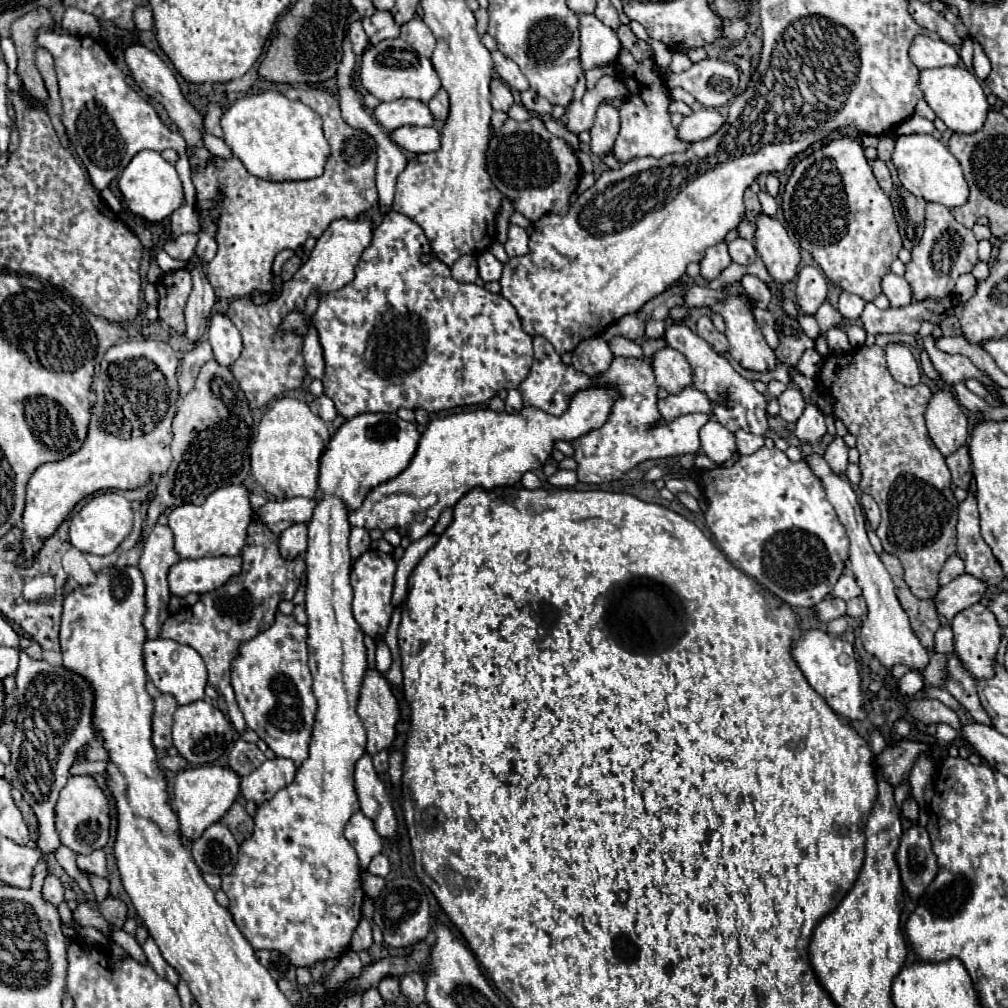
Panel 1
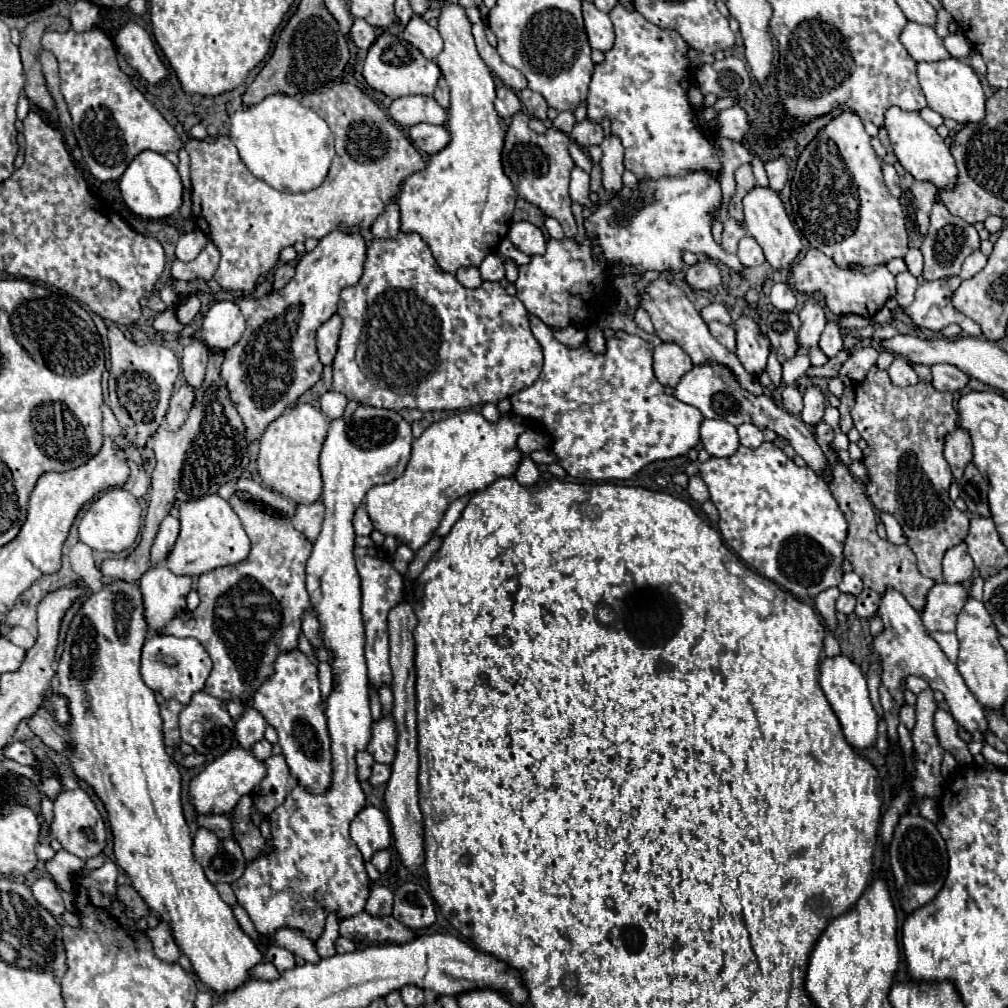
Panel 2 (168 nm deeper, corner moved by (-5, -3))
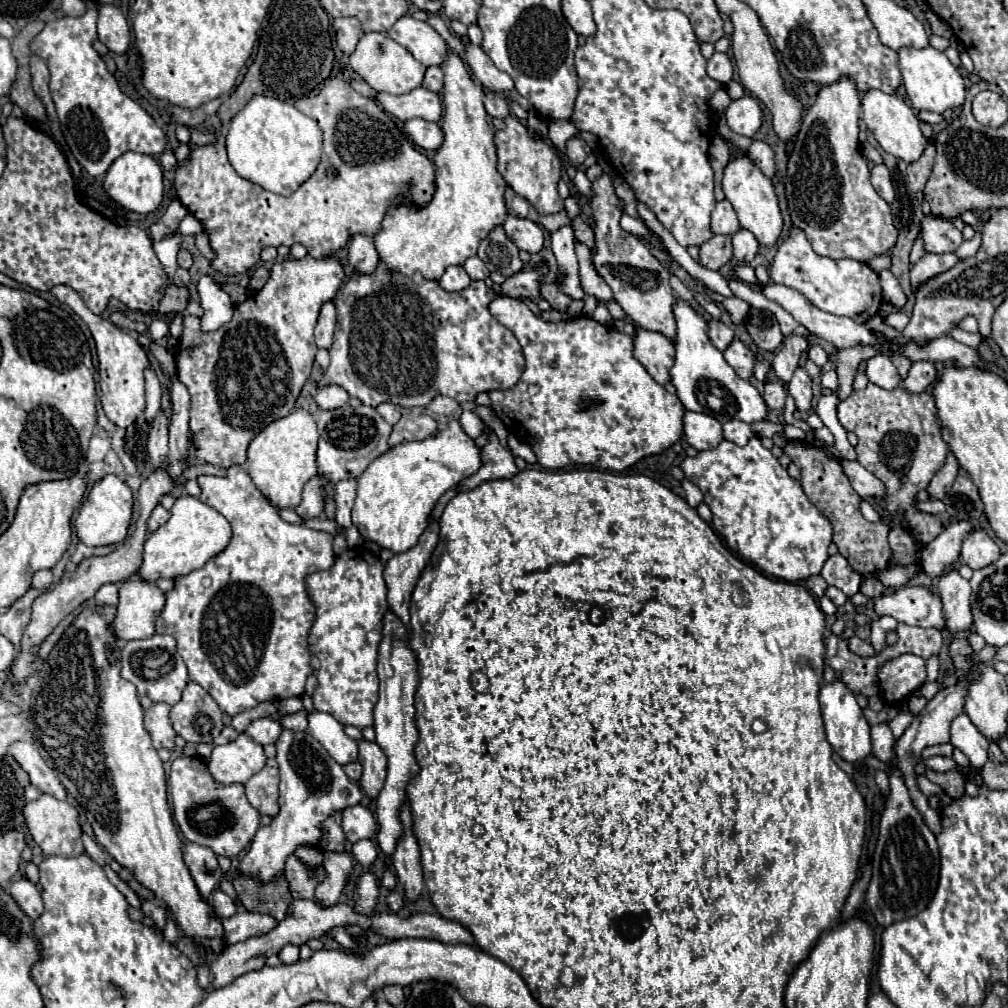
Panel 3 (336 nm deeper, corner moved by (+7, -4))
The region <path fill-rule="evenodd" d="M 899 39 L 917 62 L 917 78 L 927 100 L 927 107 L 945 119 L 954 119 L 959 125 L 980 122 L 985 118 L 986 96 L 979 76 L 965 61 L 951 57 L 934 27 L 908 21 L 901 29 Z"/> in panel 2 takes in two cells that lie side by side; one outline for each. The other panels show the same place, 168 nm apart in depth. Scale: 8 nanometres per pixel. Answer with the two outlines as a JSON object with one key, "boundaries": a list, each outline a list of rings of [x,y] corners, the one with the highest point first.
{"boundaries":[[[[908,21],[904,25],[904,29],[901,29],[899,39],[917,63],[936,62],[951,57],[943,39],[936,34],[932,26]]],[[[950,57],[936,62],[918,62],[917,78],[927,100],[927,107],[945,119],[954,119],[959,125],[966,125],[985,118],[986,96],[981,80],[965,61]]]]}

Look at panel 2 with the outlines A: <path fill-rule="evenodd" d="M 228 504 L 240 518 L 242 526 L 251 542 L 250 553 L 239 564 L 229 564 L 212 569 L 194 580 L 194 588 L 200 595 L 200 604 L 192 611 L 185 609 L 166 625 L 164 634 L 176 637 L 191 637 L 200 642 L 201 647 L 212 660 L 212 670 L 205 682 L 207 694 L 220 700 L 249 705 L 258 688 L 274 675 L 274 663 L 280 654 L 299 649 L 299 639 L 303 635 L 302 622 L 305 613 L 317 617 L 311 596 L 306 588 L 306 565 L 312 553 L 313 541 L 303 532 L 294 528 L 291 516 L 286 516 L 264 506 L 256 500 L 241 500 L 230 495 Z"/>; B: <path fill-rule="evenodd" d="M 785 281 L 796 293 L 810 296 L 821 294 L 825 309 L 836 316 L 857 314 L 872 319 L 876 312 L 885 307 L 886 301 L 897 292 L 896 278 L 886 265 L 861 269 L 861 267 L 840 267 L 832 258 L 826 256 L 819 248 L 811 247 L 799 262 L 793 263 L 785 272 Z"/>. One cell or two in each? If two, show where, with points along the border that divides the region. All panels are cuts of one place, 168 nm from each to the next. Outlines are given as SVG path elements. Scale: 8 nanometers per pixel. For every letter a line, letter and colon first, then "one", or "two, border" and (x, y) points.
A: one
B: one

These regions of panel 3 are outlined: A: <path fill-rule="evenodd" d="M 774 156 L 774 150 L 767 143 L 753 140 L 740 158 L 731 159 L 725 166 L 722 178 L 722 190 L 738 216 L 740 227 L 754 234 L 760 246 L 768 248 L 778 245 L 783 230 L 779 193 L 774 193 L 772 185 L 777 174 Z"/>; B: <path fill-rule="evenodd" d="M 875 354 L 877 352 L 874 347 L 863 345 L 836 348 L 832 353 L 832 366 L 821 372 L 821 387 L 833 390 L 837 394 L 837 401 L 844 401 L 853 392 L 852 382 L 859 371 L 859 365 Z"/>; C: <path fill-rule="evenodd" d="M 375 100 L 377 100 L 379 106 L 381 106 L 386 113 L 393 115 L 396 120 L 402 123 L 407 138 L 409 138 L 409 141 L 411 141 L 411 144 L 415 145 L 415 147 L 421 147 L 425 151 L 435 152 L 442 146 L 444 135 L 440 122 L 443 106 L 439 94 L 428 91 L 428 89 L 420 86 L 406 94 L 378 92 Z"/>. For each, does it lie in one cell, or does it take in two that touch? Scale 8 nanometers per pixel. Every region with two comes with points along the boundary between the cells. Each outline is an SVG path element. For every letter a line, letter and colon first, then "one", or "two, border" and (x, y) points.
A: two, border (746, 153), (751, 162), (762, 173), (773, 180)
B: two, border (831, 366), (834, 368), (837, 376), (837, 384), (834, 390)
C: two, border (402, 123), (414, 117), (439, 123)

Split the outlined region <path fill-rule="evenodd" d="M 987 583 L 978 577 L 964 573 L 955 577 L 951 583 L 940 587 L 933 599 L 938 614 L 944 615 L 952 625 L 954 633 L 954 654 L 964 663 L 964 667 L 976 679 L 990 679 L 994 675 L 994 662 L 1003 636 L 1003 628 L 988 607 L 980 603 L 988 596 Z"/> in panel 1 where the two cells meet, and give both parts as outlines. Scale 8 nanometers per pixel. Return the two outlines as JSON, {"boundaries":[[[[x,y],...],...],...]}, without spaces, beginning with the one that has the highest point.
{"boundaries":[[[[965,572],[964,575],[955,577],[951,583],[940,587],[933,602],[935,602],[938,614],[944,615],[947,620],[952,621],[957,613],[987,597],[987,589],[987,583]]],[[[980,602],[957,613],[950,621],[954,633],[954,654],[964,663],[964,667],[976,679],[990,679],[994,675],[994,662],[1003,636],[1003,628],[999,626],[997,618],[988,607]]]]}

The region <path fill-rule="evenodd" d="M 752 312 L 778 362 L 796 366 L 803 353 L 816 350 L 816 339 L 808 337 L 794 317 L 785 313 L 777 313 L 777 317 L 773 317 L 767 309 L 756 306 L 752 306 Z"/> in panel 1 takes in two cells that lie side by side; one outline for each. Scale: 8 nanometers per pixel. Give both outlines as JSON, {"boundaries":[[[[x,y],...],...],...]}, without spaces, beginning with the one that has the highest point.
{"boundaries":[[[[752,306],[752,312],[757,320],[758,327],[762,330],[762,334],[766,343],[771,349],[777,349],[779,345],[778,330],[776,330],[775,317],[767,309],[759,309]]],[[[777,313],[775,322],[779,345],[774,352],[778,362],[787,366],[796,366],[803,353],[816,350],[816,339],[805,334],[797,319],[785,313]]]]}

